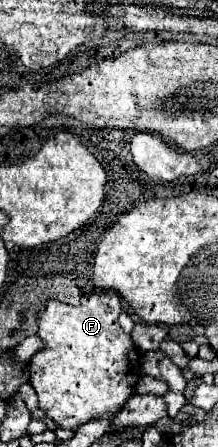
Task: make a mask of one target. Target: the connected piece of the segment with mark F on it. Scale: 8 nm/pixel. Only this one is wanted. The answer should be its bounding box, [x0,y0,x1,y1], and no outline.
[29,290,139,428]

